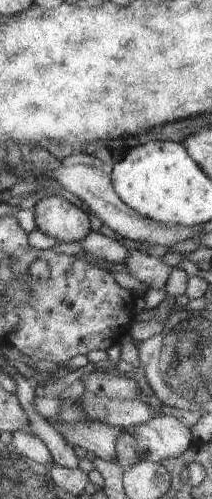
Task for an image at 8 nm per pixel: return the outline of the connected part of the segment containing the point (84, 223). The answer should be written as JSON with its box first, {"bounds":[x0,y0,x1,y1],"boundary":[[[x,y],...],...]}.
{"bounds":[33,191,91,243],"boundary":[[[55,191],[47,192],[33,208],[36,230],[59,243],[78,242],[91,231],[86,210],[68,203]]]}

